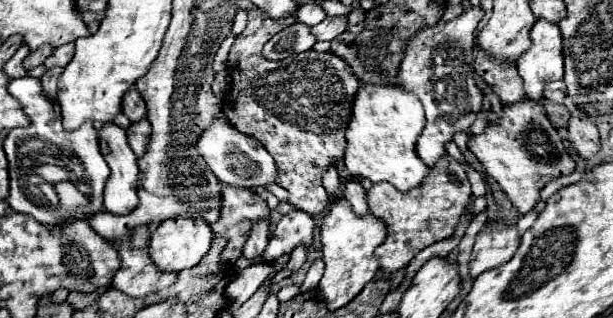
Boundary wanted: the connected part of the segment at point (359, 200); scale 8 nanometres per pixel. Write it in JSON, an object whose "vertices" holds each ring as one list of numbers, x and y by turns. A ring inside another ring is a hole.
{"vertices":[[346,178,346,180,344,180,344,188,342,188,342,192,344,192,344,198,350,202,352,210,354,210,358,216,362,216,362,214,368,212,366,192,364,192,364,188,362,188,362,184,360,184,358,180]]}

